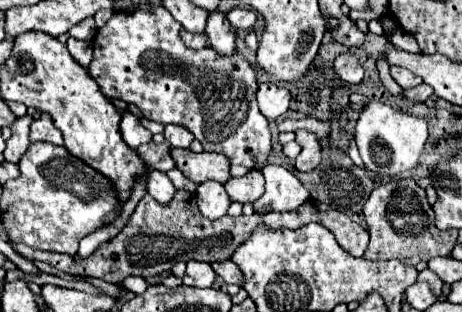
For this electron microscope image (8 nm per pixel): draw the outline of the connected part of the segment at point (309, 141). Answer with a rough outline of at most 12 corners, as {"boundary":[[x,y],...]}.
{"boundary":[[297,130],[303,146],[295,160],[299,172],[315,170],[321,162],[321,146],[309,130]]}

